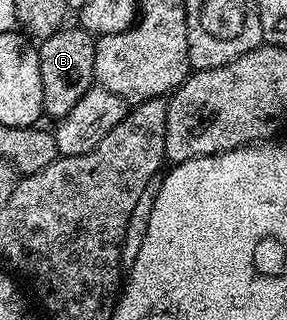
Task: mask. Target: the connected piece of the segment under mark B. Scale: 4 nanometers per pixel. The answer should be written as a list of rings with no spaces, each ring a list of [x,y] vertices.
[[[64,28],[38,43],[41,68],[41,96],[43,113],[51,120],[69,116],[69,112],[89,92],[95,82],[95,43],[90,32],[82,28]]]

